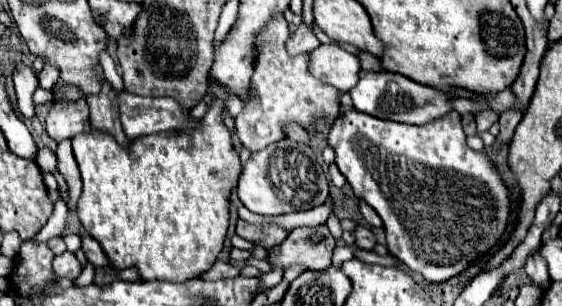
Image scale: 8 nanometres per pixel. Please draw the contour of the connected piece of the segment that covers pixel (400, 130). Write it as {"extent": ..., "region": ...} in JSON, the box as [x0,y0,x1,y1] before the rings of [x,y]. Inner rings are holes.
{"extent":[329,110,509,282],"region":[[[349,110],[331,124],[329,146],[335,150],[335,164],[351,184],[355,196],[381,216],[389,252],[425,280],[445,282],[481,260],[499,244],[509,220],[509,192],[489,158],[465,144],[457,112],[451,112],[433,124],[407,126]]]}

